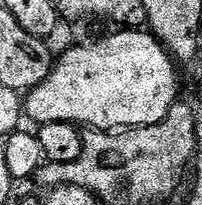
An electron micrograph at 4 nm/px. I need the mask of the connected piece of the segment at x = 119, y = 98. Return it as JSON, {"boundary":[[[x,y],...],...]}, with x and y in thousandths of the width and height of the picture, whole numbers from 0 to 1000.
{"boundary":[[[743,146],[574,151],[589,151],[574,171],[351,229],[297,288],[287,273],[243,366],[129,449],[129,576],[153,576],[173,610],[302,590],[475,644],[733,620],[797,595],[891,478],[891,332]]]}

